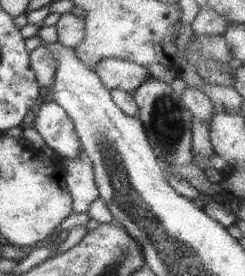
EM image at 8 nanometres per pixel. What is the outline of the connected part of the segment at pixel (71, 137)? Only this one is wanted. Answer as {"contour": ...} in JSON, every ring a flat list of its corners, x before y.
{"contour":[[53,101,38,104,38,110,29,119,44,144,53,150,59,160,78,156,80,146,73,122,58,104]]}

